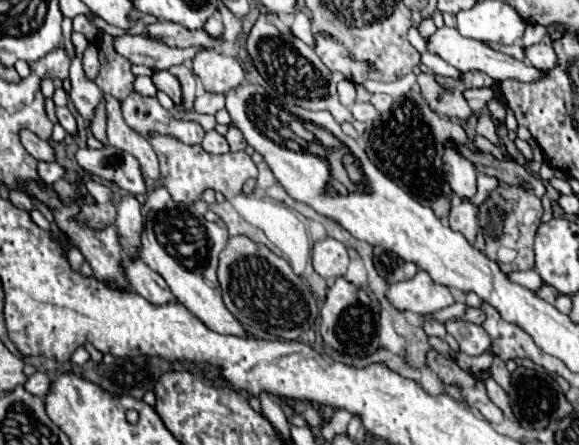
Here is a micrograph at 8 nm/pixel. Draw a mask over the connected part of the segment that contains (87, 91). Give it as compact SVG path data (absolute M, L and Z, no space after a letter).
M73 33L71 43L75 47L75 57L71 59L71 69L69 69L69 81L71 81L69 97L75 109L89 121L93 115L93 109L103 99L103 93L93 81L87 81L83 73L83 49L87 49L87 37L81 33Z

